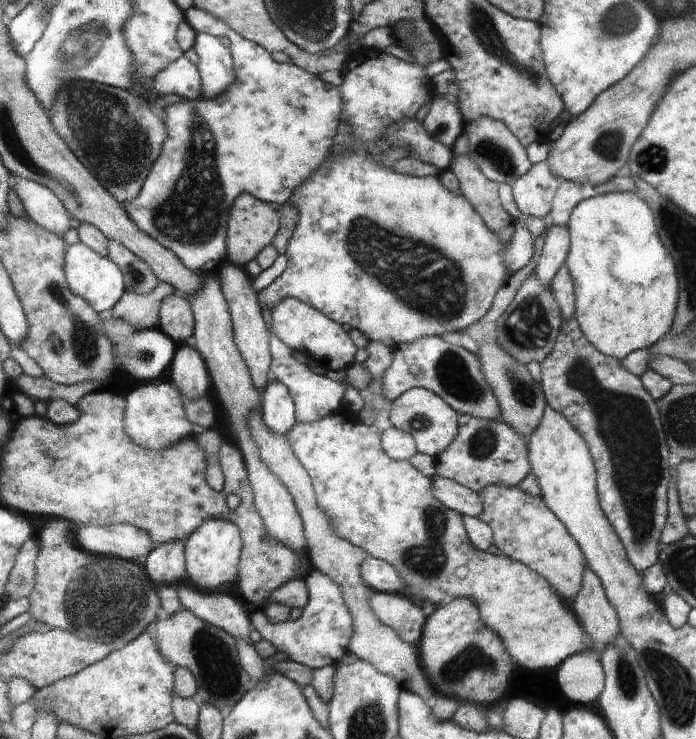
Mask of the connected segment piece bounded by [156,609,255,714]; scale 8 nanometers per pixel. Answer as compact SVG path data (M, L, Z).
M188 609L169 617L162 617L157 624L159 651L176 667L184 667L195 676L197 684L194 700L217 706L222 713L229 713L234 702L255 686L249 674L241 667L235 638L225 630L199 619Z

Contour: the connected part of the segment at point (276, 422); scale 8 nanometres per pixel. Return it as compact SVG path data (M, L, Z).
M271 377L268 388L262 392L261 415L270 432L284 435L298 422L295 400L283 382Z

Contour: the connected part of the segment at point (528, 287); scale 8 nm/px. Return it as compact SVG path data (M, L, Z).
M534 274L526 277L520 291L496 321L496 342L510 356L528 365L532 360L542 363L555 348L560 332L560 305L550 286L545 287Z

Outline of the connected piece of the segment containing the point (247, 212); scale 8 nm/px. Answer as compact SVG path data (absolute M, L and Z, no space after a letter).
M248 193L240 194L230 212L226 258L244 267L250 260L259 255L264 246L268 247L268 244L272 242L272 238L276 236L278 228L280 228L280 216L270 206L269 202L261 201Z

